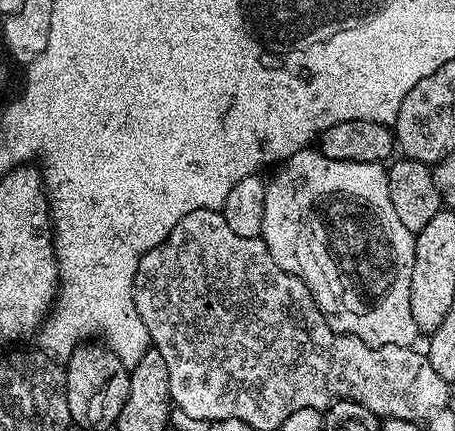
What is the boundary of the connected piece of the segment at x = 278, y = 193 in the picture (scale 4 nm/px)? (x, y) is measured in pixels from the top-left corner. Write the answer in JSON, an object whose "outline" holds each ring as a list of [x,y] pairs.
{"outline":[[[303,150],[292,154],[277,169],[274,177],[269,177],[264,194],[264,226],[261,240],[266,243],[276,266],[283,268],[288,274],[300,277],[308,286],[314,301],[318,303],[320,311],[326,315],[331,328],[339,334],[355,336],[365,344],[376,346],[404,346],[411,347],[414,339],[420,336],[415,319],[412,318],[412,266],[414,265],[414,238],[415,233],[400,222],[396,210],[392,210],[392,198],[388,194],[387,169],[382,164],[368,162],[336,162],[317,150]]]}

